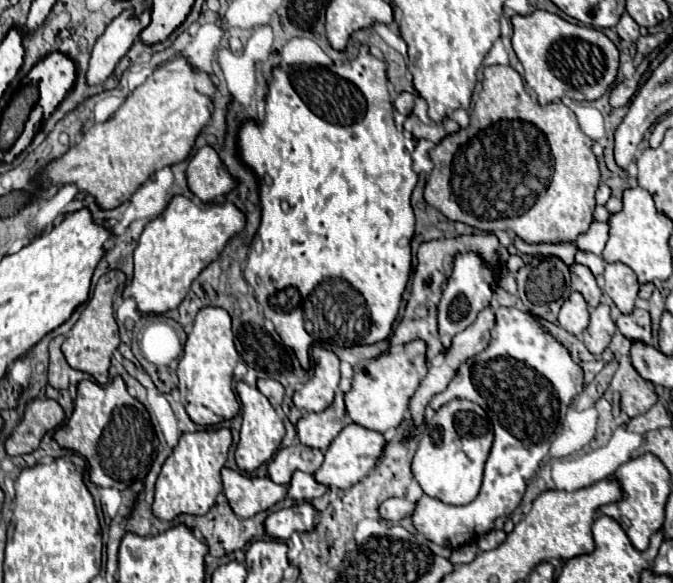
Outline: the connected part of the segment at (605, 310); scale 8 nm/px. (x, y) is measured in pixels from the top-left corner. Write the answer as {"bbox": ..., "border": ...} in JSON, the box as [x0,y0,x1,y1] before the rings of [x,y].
{"bbox":[581,303,617,355],"border":[[[605,303],[589,309],[589,313],[591,313],[591,321],[589,321],[589,327],[581,333],[581,341],[593,355],[599,355],[607,349],[617,327],[613,325],[609,317],[609,307]]]}

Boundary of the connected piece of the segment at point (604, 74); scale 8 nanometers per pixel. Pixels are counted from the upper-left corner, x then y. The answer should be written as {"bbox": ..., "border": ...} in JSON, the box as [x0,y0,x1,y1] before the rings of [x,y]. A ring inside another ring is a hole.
{"bbox":[513,11,619,105],"border":[[[547,11],[513,15],[513,49],[525,69],[525,83],[535,91],[539,105],[549,105],[561,97],[575,101],[599,99],[615,81],[619,51],[605,33],[569,23]]]}

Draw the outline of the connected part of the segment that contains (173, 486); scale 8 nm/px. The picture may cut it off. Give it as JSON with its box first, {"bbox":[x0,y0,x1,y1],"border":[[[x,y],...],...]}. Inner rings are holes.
{"bbox":[153,427,231,521],"border":[[[221,427],[221,429],[201,429],[195,433],[183,433],[179,437],[177,447],[173,449],[173,453],[167,457],[167,461],[163,463],[163,469],[157,477],[157,485],[155,485],[155,501],[153,501],[153,513],[163,519],[163,521],[171,521],[175,519],[179,513],[191,513],[191,515],[203,515],[211,509],[211,505],[215,503],[215,497],[221,493],[221,475],[219,471],[223,469],[225,461],[227,461],[227,453],[231,447],[231,431]]]}

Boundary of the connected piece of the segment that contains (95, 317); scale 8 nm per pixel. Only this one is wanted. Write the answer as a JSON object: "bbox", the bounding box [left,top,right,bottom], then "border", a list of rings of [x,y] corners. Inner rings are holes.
{"bbox":[61,271,125,385],"border":[[[109,271],[99,279],[99,283],[93,291],[93,297],[85,303],[85,309],[81,311],[79,321],[73,325],[73,329],[69,331],[69,335],[61,347],[67,363],[77,371],[83,371],[83,373],[89,373],[91,377],[95,377],[95,381],[99,385],[107,383],[109,361],[111,361],[113,351],[119,347],[119,329],[117,329],[117,323],[113,317],[113,307],[111,307],[113,295],[115,295],[115,289],[119,283],[125,283],[123,271]]]}

